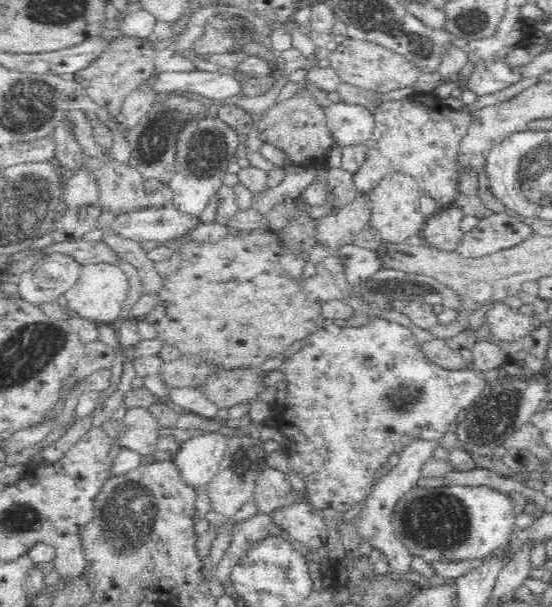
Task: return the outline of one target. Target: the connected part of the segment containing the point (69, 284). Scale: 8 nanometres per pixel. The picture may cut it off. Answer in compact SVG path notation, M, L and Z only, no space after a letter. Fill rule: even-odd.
M62 252L43 254L34 267L20 276L18 293L31 304L57 301L75 286L82 264Z

